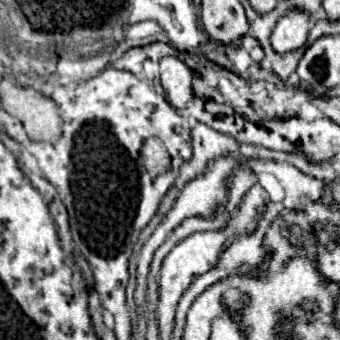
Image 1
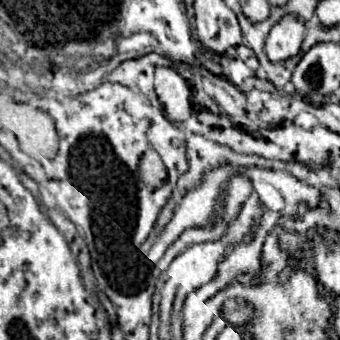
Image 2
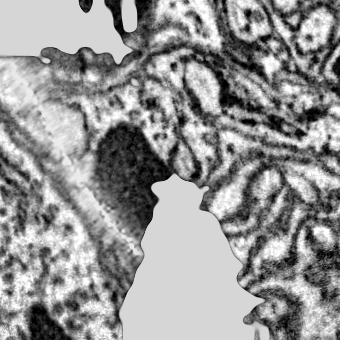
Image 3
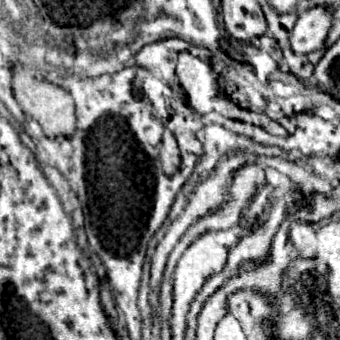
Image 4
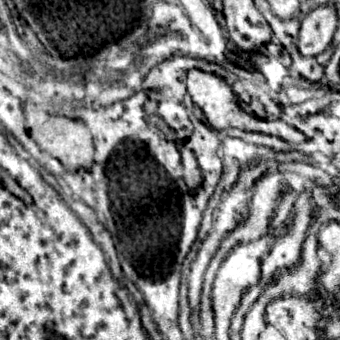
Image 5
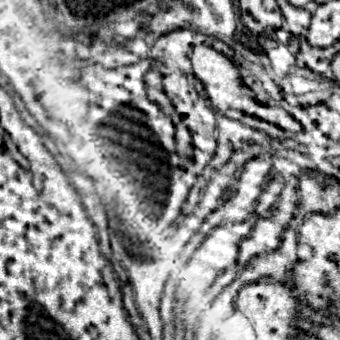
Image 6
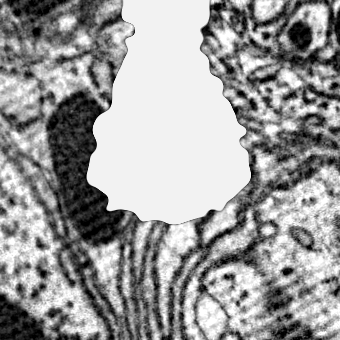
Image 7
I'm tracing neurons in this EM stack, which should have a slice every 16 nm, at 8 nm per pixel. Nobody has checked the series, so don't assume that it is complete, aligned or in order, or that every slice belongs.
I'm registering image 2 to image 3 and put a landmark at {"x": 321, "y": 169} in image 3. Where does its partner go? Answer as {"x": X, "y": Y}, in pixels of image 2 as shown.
{"x": 288, "y": 176}

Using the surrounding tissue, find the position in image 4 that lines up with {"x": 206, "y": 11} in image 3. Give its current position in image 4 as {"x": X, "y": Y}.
{"x": 202, "y": 6}

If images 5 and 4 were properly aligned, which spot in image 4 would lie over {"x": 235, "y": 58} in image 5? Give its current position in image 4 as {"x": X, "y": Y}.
{"x": 227, "y": 44}

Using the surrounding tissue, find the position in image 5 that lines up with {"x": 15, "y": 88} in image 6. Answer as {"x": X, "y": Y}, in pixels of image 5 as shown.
{"x": 5, "y": 125}

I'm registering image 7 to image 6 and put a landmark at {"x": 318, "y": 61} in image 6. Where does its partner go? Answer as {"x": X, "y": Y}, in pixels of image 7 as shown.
{"x": 264, "y": 38}

